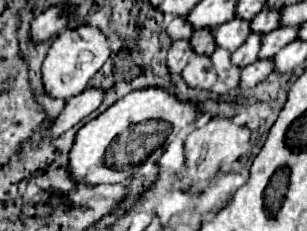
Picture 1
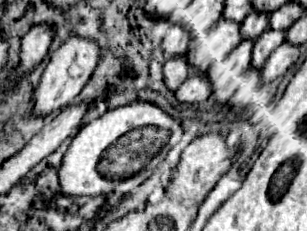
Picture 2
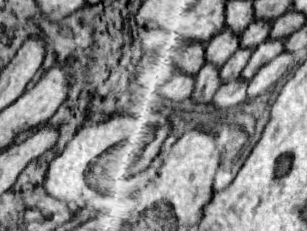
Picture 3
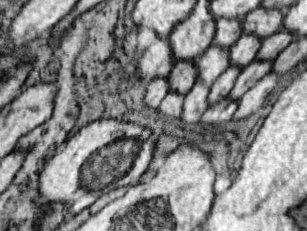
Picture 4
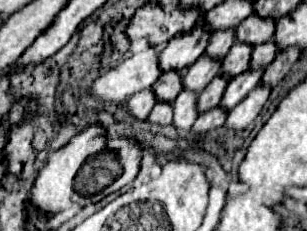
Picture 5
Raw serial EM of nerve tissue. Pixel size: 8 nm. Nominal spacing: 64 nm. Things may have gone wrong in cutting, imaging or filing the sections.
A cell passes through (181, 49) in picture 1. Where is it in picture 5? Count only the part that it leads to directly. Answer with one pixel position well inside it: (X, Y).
(141, 104)

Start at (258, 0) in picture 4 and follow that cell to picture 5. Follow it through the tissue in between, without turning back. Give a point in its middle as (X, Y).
(231, 12)

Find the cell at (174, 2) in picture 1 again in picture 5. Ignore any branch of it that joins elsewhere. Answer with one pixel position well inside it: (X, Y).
(151, 20)

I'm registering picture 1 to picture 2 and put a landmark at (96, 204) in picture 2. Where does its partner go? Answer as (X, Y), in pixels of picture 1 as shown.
(91, 201)

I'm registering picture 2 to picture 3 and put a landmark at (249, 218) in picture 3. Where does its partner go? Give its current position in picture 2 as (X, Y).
(252, 223)

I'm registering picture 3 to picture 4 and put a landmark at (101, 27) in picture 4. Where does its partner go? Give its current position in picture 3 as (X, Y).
(100, 31)

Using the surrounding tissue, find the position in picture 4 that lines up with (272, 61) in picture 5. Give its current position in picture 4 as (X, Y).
(270, 63)

